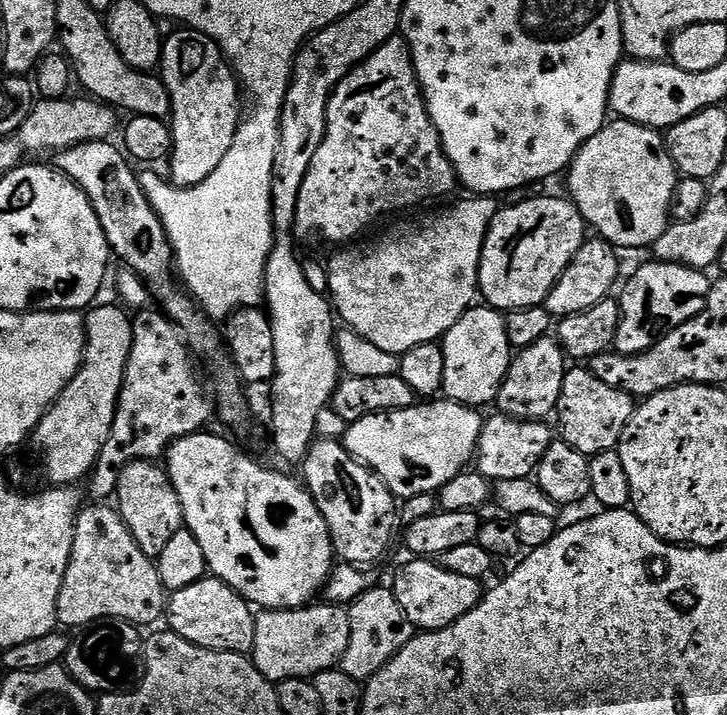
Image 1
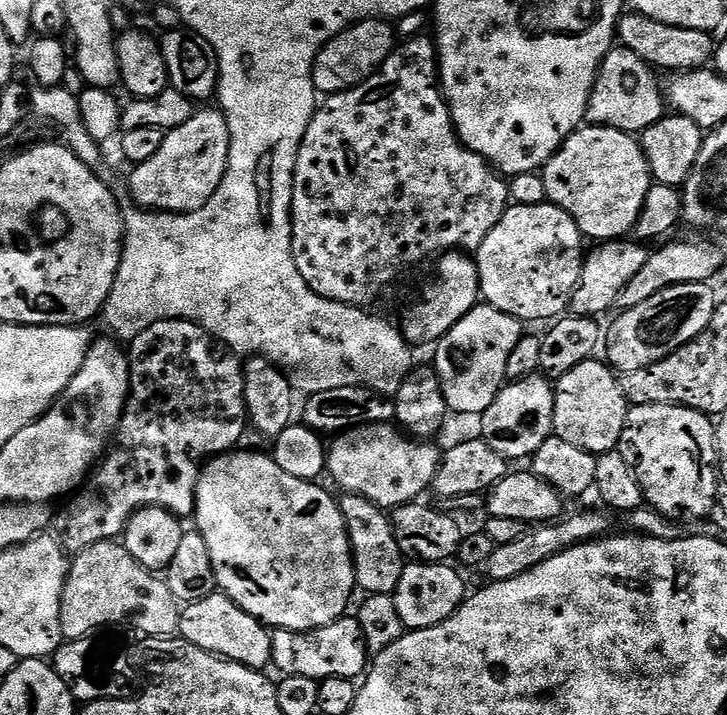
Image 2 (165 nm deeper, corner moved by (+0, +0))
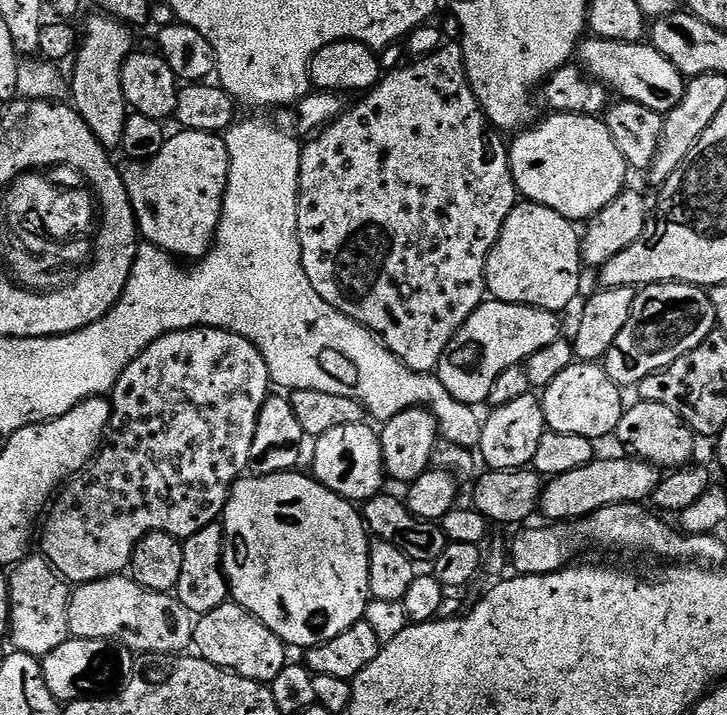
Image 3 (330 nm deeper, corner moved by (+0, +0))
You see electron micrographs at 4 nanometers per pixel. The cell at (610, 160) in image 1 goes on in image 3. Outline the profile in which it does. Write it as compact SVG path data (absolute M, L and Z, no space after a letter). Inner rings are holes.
M569 112L549 117L549 120L539 121L540 128L529 127L513 139L516 141L511 141L508 161L512 167L512 181L516 184L517 193L525 201L546 206L570 221L587 222L625 191L627 184L624 183L630 175L628 163L626 158L622 158L622 150L614 146L614 138L610 138L610 130L604 125L603 119L575 116Z

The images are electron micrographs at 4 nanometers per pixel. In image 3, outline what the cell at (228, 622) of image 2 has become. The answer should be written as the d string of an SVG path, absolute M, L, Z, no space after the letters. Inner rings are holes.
M226 602L214 610L203 613L195 621L192 629L192 644L195 651L206 662L224 668L226 671L233 672L234 675L247 680L257 680L259 684L265 686L271 685L272 680L278 678L278 674L282 674L284 665L290 660L289 649L284 641L278 638L278 634L274 634L261 620L254 618L254 614L250 614L244 607L235 602Z

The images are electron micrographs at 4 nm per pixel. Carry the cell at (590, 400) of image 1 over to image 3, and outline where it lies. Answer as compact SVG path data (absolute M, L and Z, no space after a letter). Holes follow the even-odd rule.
M574 362L550 382L550 386L542 389L539 397L544 411L544 422L547 431L558 434L578 434L578 438L586 438L600 442L603 436L612 436L618 422L622 422L626 401L621 385L615 384L606 369L596 362Z

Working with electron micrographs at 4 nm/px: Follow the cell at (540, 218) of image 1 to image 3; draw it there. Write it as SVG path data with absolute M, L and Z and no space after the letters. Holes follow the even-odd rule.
M520 202L506 218L500 231L498 242L490 250L484 282L486 292L491 299L501 300L507 304L525 304L531 308L541 308L547 312L563 313L563 308L572 304L572 299L580 292L580 254L581 233L576 232L577 225L562 214L550 210L541 204Z

